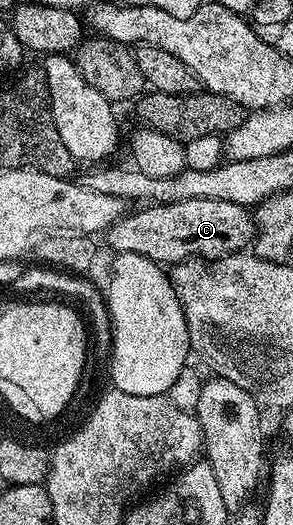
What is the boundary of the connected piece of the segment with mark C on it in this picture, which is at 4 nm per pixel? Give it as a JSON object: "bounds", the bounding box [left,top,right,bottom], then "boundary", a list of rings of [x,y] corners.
{"bounds":[105,199,257,265],"boundary":[[[190,199],[176,203],[157,203],[140,206],[140,211],[124,214],[123,218],[115,222],[105,233],[107,243],[112,252],[137,253],[149,257],[160,265],[174,265],[182,263],[184,259],[220,259],[226,255],[238,255],[243,247],[252,242],[257,234],[257,228],[248,208],[233,205],[233,201],[220,199]]]}

